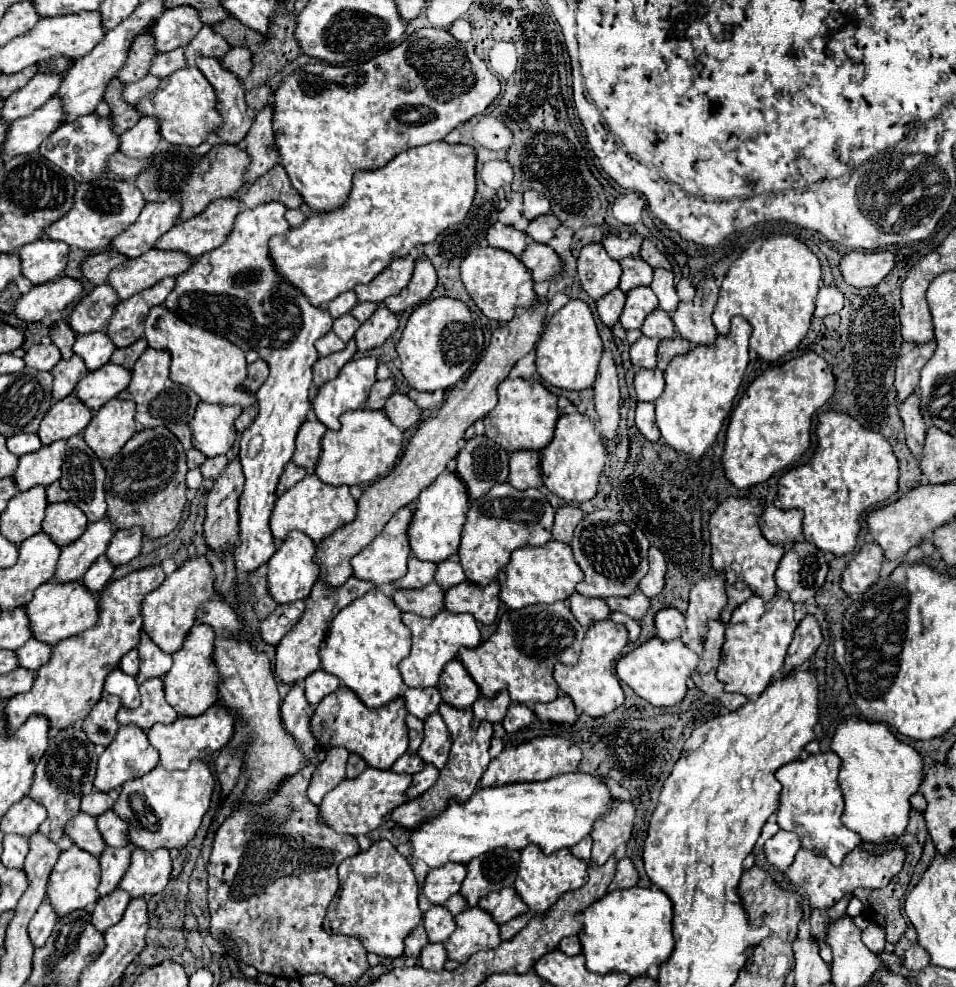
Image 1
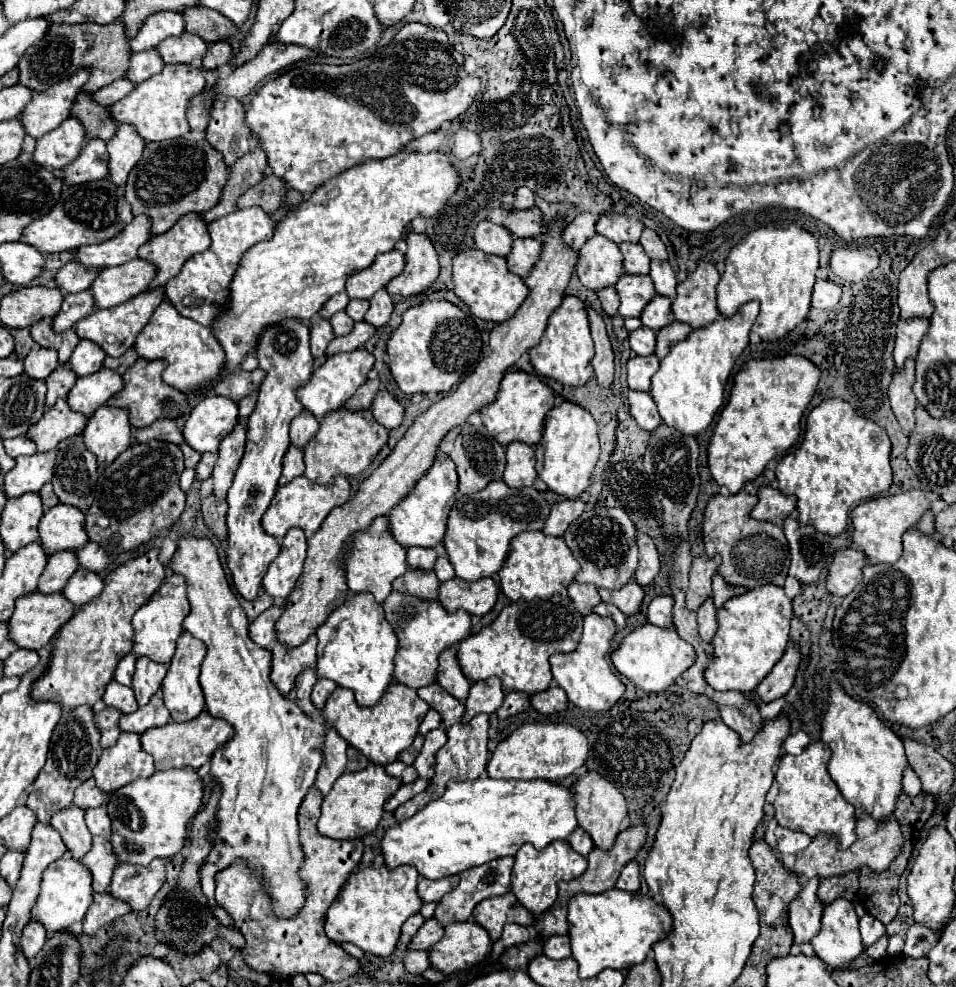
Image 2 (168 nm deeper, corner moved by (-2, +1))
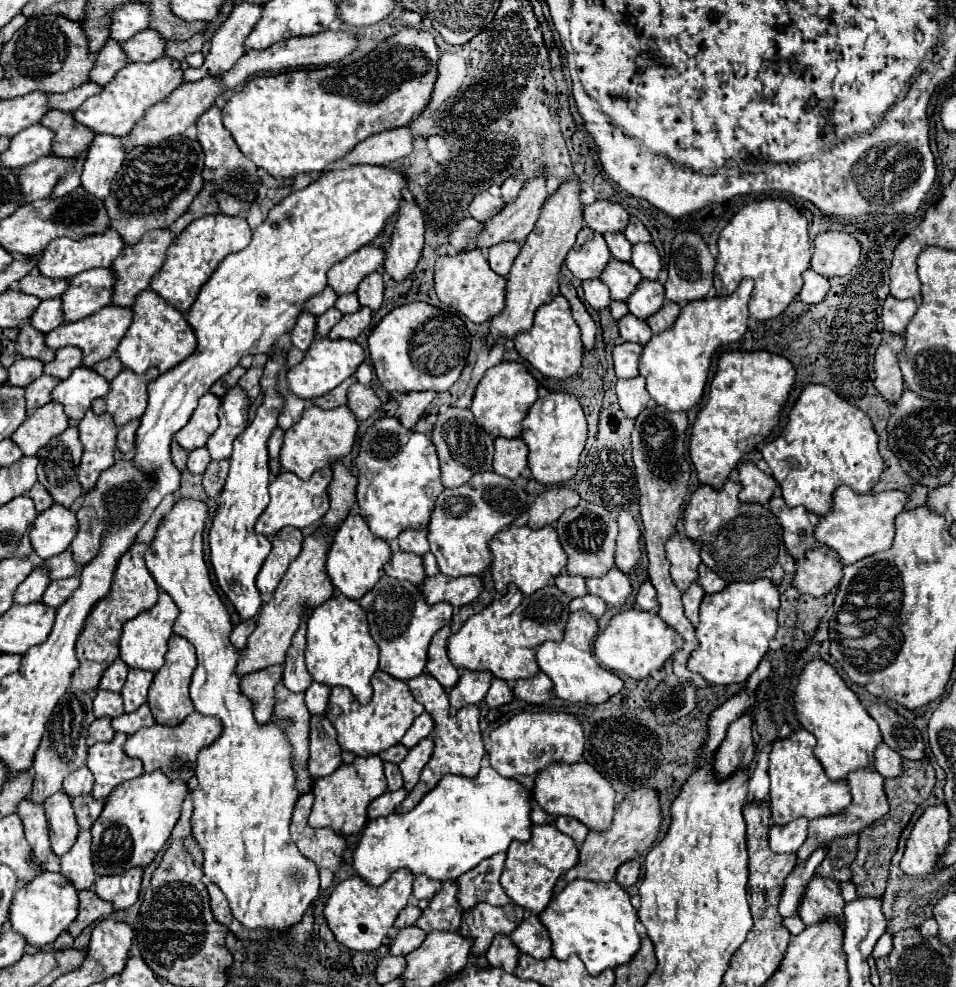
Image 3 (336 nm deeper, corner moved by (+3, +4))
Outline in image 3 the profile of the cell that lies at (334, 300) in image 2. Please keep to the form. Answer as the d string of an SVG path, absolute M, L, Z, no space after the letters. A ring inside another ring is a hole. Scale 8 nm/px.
M326 287L322 293L318 293L316 297L312 297L308 303L306 303L306 311L312 313L312 315L322 315L324 311L328 311L330 307L334 307L338 295L334 293L332 287Z

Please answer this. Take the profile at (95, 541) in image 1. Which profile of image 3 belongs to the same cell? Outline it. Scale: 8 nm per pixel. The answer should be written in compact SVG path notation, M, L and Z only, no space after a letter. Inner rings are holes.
M42 565L42 567L36 567L26 579L24 583L18 585L16 589L16 603L32 603L32 601L40 601L46 587L50 585L50 575L48 575L48 569Z

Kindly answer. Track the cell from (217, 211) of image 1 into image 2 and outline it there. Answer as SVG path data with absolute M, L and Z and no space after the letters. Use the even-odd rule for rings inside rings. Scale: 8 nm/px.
M187 214L183 216L169 232L165 234L159 234L159 236L153 236L149 238L141 248L139 248L139 256L137 258L143 258L147 262L151 262L155 268L157 268L157 274L153 278L153 282L149 284L149 290L153 288L161 288L169 278L177 276L177 272L181 270L181 266L185 264L187 258L191 258L193 254L199 254L199 252L205 252L211 244L211 238L207 234L207 224L199 218L199 214Z

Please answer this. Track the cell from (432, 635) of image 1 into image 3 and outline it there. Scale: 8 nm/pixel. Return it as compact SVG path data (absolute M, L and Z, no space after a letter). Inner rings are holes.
M384 575L358 603L366 609L370 633L380 645L380 669L400 681L410 681L422 675L426 669L430 639L452 621L452 605L428 605L418 587L408 581L396 581L388 575Z

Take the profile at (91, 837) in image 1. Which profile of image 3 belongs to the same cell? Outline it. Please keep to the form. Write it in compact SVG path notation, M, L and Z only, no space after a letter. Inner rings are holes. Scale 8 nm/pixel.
M64 791L48 797L48 801L44 801L44 811L50 827L52 851L56 855L68 853L68 849L72 849L72 845L76 843L80 831L80 827L76 825L70 797Z

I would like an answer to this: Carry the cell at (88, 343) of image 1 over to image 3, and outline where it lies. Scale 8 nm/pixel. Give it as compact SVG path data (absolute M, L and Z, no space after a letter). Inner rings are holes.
M64 347L64 349L58 349L56 353L56 359L52 363L46 363L44 365L44 373L52 375L52 377L58 377L58 379L68 379L70 373L82 365L82 359L84 359L84 353L82 349L78 347Z

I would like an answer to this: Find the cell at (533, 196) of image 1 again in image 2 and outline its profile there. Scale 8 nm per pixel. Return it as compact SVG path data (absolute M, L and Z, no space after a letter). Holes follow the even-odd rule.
M517 188L517 192L515 192L515 202L513 202L513 206L515 208L519 208L519 210L525 210L525 208L533 208L533 192L529 190L529 188Z

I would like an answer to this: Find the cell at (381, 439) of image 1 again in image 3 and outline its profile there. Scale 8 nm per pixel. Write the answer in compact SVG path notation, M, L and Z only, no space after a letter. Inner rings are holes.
M308 405L304 417L284 435L280 463L286 471L292 471L300 479L308 479L318 469L332 467L332 463L342 461L352 451L356 443L356 433L358 433L358 419L356 415L352 415L352 411L346 409L346 405L330 411L324 411L316 405Z

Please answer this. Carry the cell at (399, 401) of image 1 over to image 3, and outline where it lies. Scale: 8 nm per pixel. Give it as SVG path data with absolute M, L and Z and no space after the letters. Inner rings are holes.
M354 383L348 391L348 407L352 409L352 413L360 419L366 421L372 413L380 411L382 401L378 399L378 395L372 391L372 387L362 385L362 383Z

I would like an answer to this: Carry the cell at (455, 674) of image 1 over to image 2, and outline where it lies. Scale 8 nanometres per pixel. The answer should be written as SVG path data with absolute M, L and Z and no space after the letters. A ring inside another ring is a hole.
M449 646L449 648L445 648L445 652L441 652L441 656L439 656L439 670L437 670L437 682L451 696L455 696L459 702L463 702L465 696L469 694L471 682L461 672L455 652L457 652L455 646Z

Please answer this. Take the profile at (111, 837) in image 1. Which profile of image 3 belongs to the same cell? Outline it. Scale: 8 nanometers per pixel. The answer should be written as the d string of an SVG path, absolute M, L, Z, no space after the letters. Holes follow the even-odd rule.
M84 795L84 797L74 797L72 799L72 807L74 807L74 813L76 813L76 821L82 829L92 829L94 821L100 817L102 813L102 807L104 807L104 801L98 801L90 795Z

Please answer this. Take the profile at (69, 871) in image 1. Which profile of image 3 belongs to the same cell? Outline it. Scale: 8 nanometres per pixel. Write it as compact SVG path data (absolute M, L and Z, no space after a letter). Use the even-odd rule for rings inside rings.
M40 871L26 887L18 889L10 907L10 925L16 933L22 933L30 945L52 943L78 915L78 891L62 873L58 871Z

